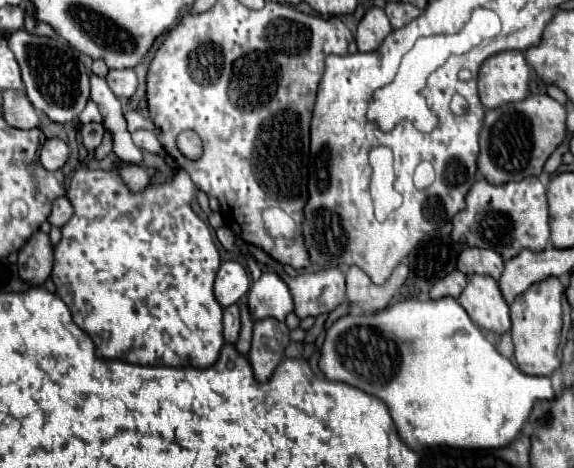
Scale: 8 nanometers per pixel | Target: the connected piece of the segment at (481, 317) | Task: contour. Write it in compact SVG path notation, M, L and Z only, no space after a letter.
M471 275L457 301L461 307L465 307L465 311L469 311L469 315L473 315L473 323L477 323L477 327L495 331L499 335L511 329L509 307L493 277Z

